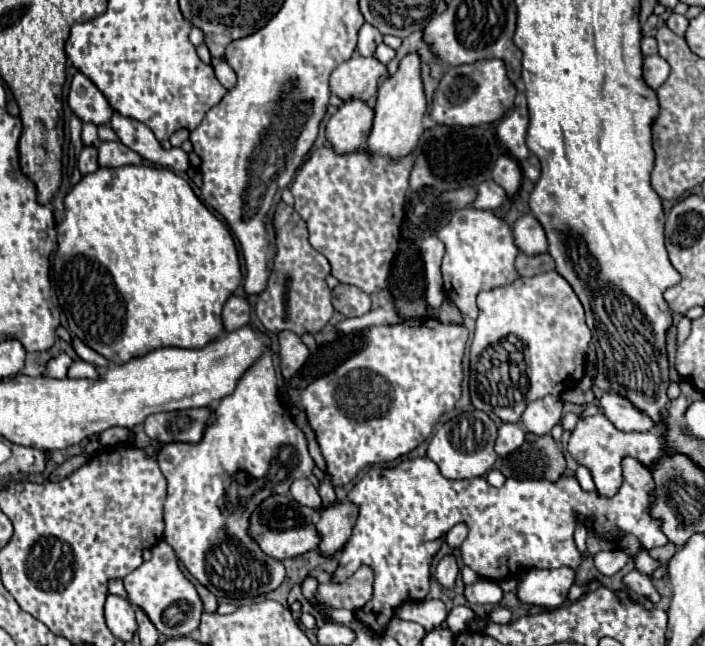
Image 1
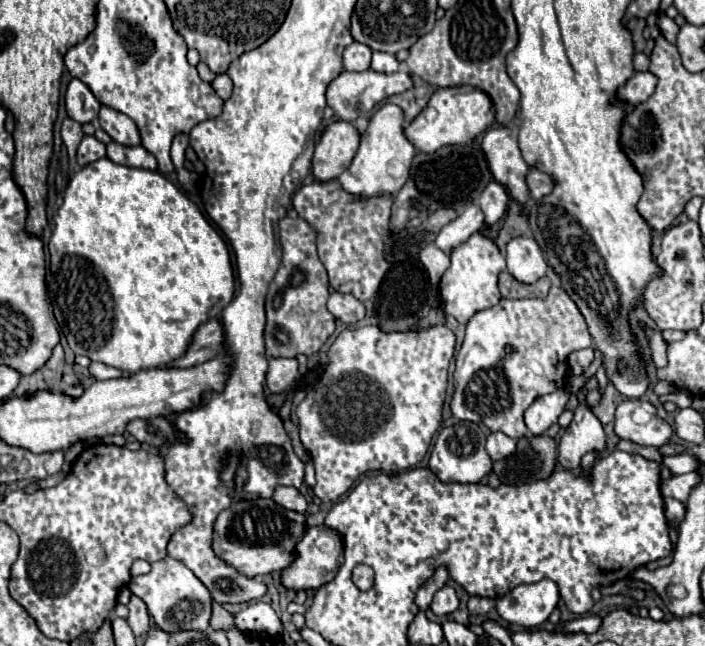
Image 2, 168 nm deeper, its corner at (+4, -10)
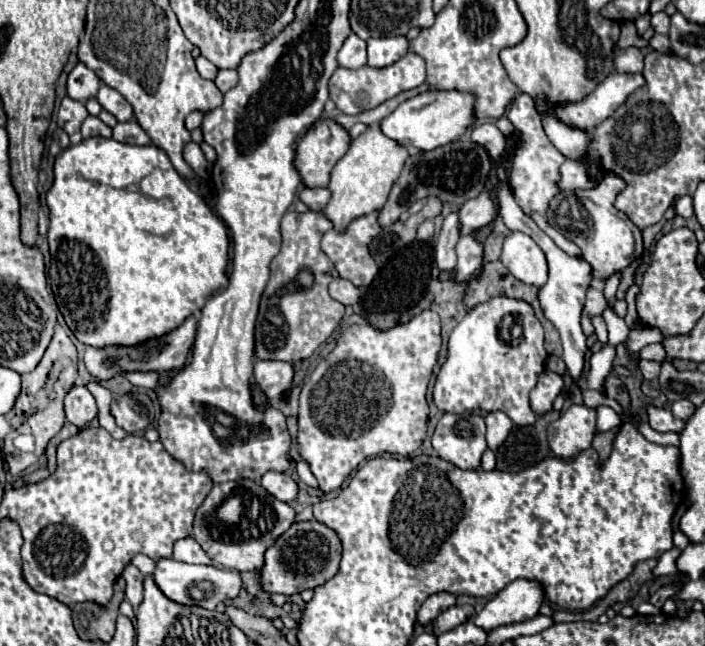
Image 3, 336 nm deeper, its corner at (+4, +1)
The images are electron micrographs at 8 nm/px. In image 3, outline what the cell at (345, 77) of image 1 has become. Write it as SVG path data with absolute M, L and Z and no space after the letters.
M407 53L403 59L389 67L373 69L373 67L361 67L361 69L345 69L339 67L331 79L329 79L329 97L335 101L335 105L347 113L347 115L357 115L361 111L373 109L379 103L395 97L401 91L413 89L425 81L425 61L417 53Z

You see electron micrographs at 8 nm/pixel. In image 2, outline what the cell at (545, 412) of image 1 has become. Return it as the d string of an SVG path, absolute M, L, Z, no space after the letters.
M559 388L551 394L539 396L533 400L533 404L527 408L525 412L525 424L529 428L531 434L539 436L543 434L551 424L557 422L559 414L565 410L565 404L569 400L569 390L567 388Z

